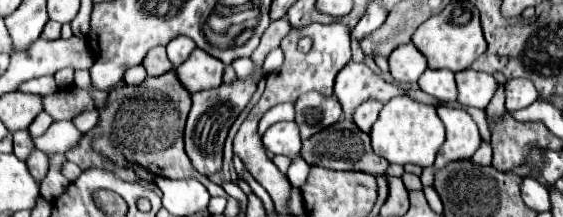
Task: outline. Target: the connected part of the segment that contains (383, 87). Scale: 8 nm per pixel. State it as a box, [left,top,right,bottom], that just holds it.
[333,61,407,119]

